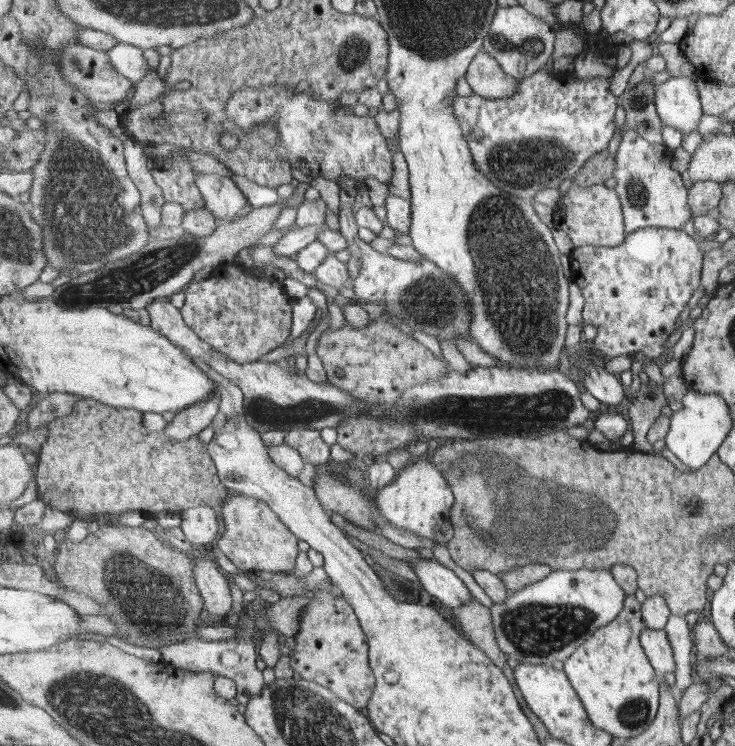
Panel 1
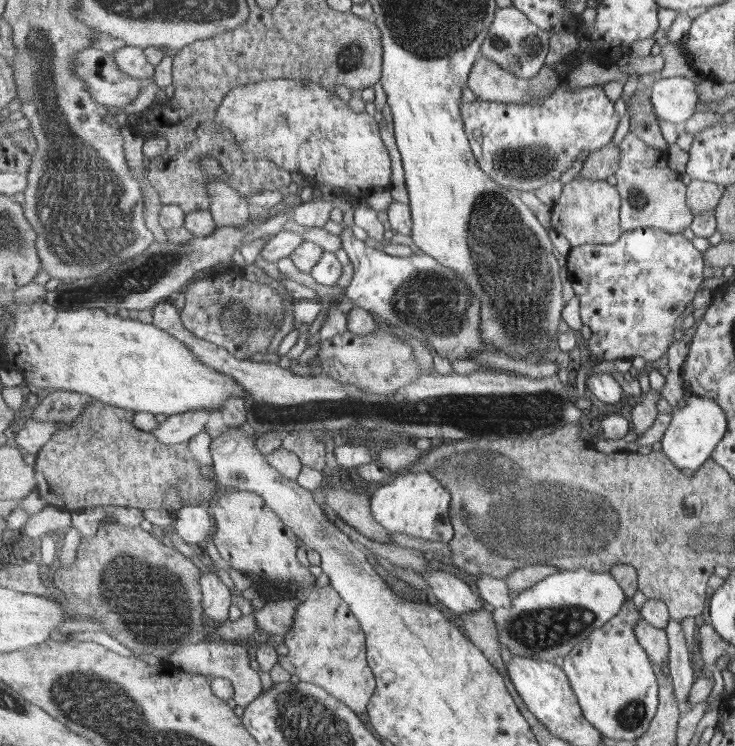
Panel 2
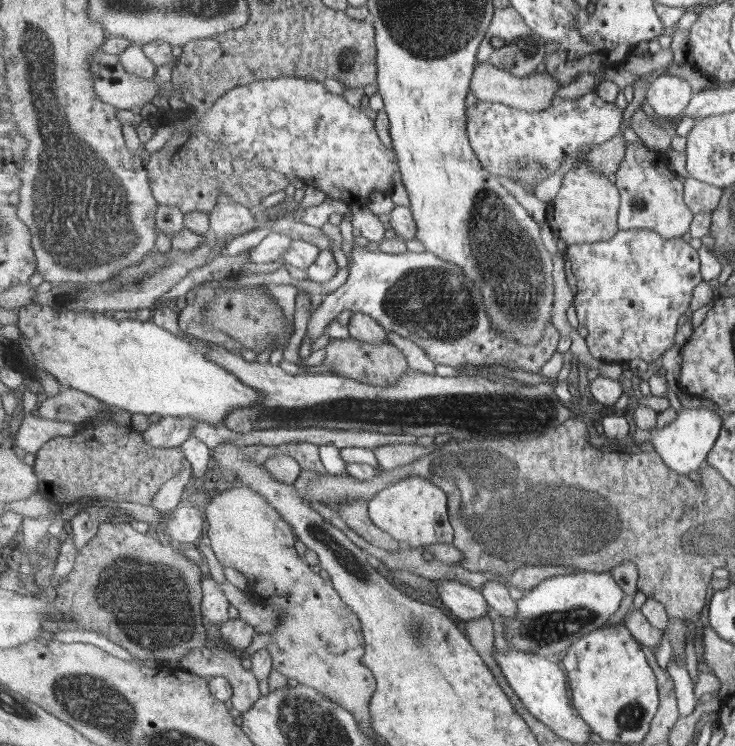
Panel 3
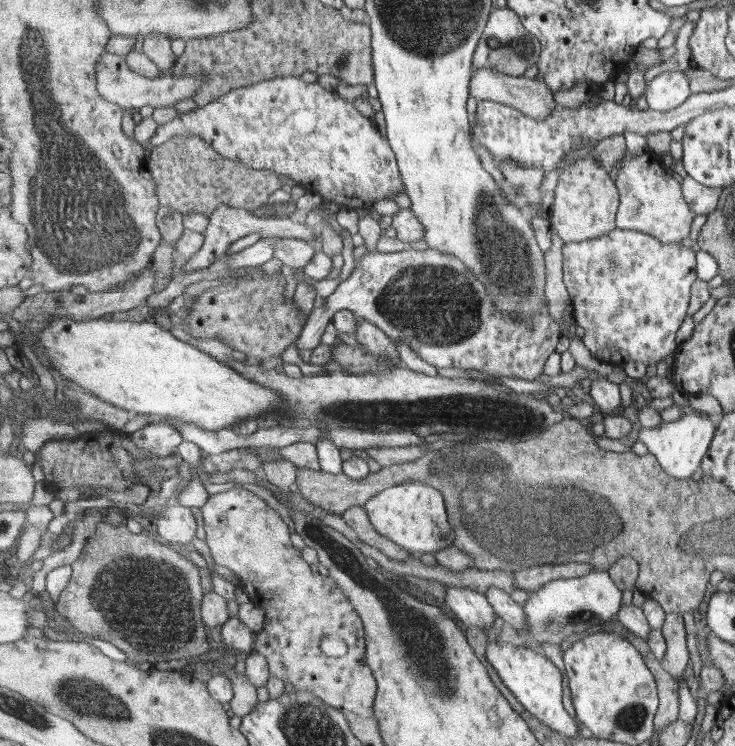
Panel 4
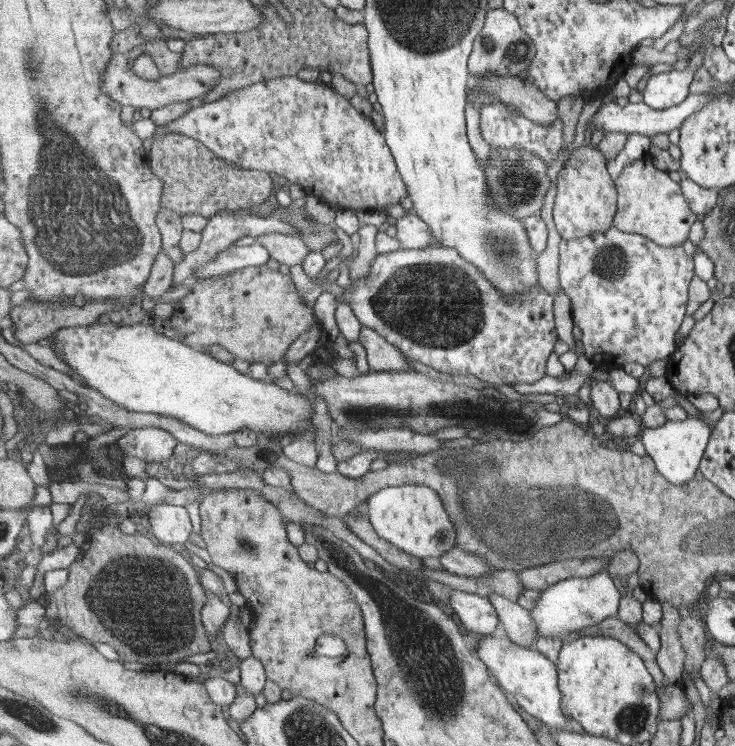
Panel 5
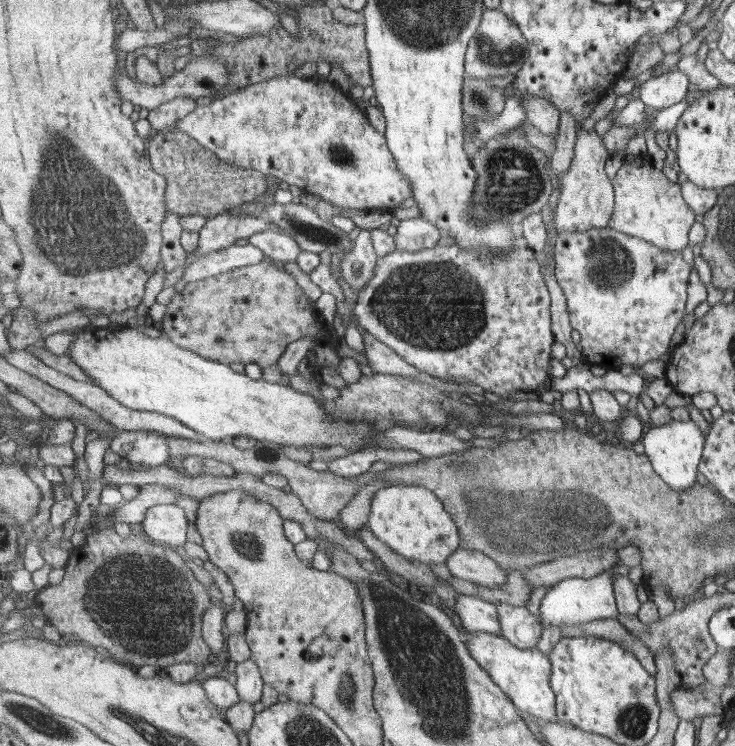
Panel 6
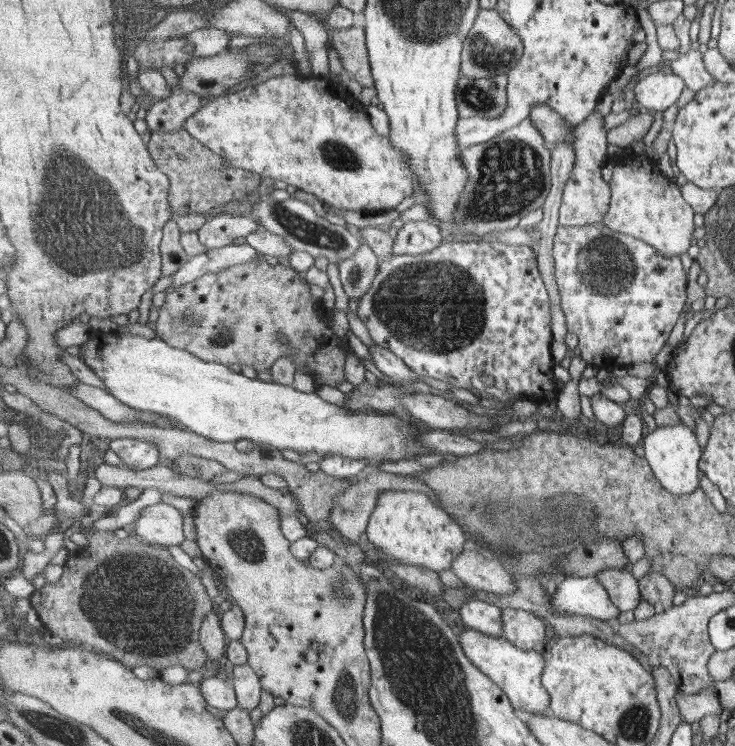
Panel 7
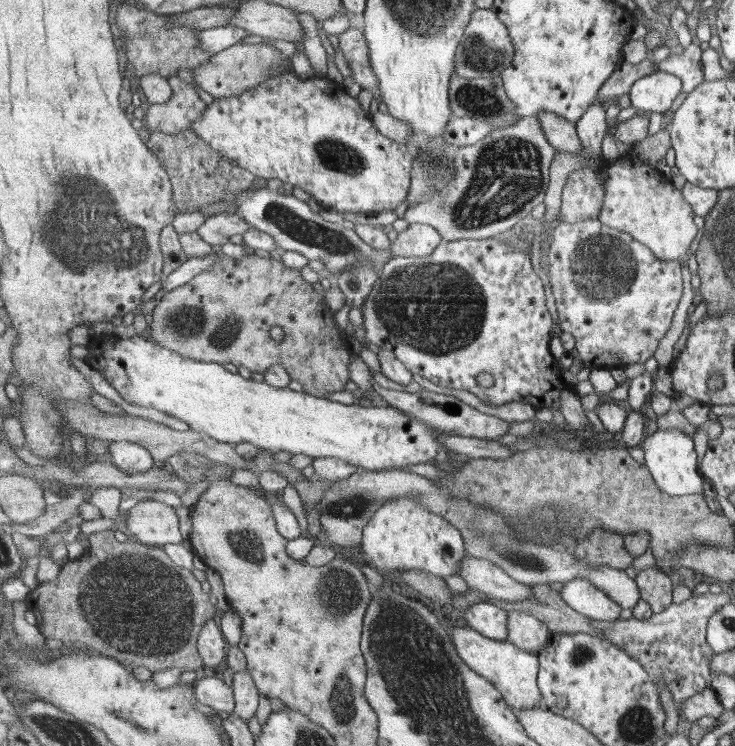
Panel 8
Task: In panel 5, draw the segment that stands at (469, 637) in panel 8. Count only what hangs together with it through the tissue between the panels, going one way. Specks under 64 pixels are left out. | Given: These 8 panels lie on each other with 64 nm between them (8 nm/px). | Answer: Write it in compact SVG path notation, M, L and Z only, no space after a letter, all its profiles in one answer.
M483 635L480 645L475 650L479 660L489 669L490 675L495 676L499 686L514 701L519 703L529 714L545 722L550 728L561 730L576 728L567 719L562 707L562 690L559 684L559 672L555 662L541 654L536 648L524 647L514 643L510 638L495 638Z

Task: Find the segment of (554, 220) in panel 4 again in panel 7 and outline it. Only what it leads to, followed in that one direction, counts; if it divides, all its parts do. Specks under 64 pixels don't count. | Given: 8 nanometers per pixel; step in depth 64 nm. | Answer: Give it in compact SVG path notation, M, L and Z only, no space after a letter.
M593 111L587 120L573 130L576 161L564 189L560 206L560 226L582 226L584 228L588 225L599 224L604 222L609 212L612 203L611 186L609 179L605 177L603 166L609 159L610 142L608 131L603 126L603 118L599 112Z

